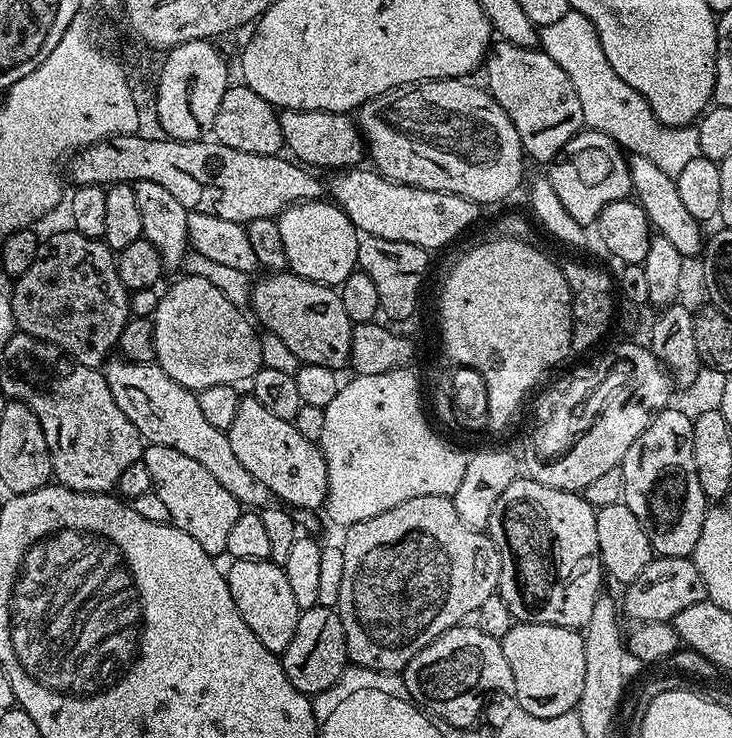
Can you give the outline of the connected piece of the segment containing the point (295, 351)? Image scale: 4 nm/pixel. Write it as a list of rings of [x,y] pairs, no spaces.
[[[291,270],[264,274],[260,281],[251,285],[250,309],[257,321],[265,324],[267,331],[276,335],[285,343],[289,357],[295,358],[300,364],[314,366],[330,366],[331,368],[348,368],[352,358],[352,320],[342,306],[342,298],[335,287],[319,284],[297,276]]]

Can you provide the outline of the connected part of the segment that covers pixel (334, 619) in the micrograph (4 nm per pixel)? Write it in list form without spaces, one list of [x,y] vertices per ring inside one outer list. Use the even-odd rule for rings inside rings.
[[[305,608],[298,618],[298,630],[282,653],[282,663],[292,685],[309,698],[325,692],[343,674],[349,663],[340,614],[335,608]]]

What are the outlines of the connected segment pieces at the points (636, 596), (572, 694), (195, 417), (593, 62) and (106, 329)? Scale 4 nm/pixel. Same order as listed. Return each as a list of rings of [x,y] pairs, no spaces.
[[[656,556],[634,582],[630,582],[623,589],[624,604],[622,600],[622,612],[629,616],[629,621],[643,622],[646,620],[662,620],[671,622],[675,616],[684,610],[686,606],[694,606],[694,602],[702,602],[706,598],[702,576],[694,566],[694,562],[687,556]]]
[[[516,622],[513,623],[510,634],[506,634],[500,641],[500,645],[506,666],[510,666],[510,674],[514,674],[512,692],[516,696],[515,703],[526,710],[526,714],[534,714],[534,718],[558,718],[558,714],[566,714],[579,705],[582,682],[586,678],[586,650],[584,637],[577,629]]]
[[[112,358],[103,365],[106,386],[110,386],[110,394],[114,394],[114,402],[118,402],[118,410],[134,422],[138,434],[148,444],[170,446],[170,450],[178,450],[178,454],[186,454],[186,458],[194,458],[209,474],[214,477],[230,494],[234,494],[241,506],[252,510],[267,508],[274,497],[270,486],[265,486],[238,462],[234,449],[230,447],[228,433],[213,426],[198,407],[198,398],[191,388],[182,386],[166,374],[159,364],[139,364],[123,358]]]
[[[571,10],[562,14],[558,22],[550,22],[550,26],[539,29],[538,44],[566,70],[566,78],[570,78],[570,86],[574,86],[574,94],[578,94],[578,103],[582,105],[584,123],[591,131],[606,134],[625,153],[650,158],[658,170],[673,178],[682,174],[683,167],[693,158],[701,155],[695,126],[671,128],[664,124],[654,110],[650,110],[647,98],[614,74],[614,66],[610,66],[606,54],[602,54],[598,30],[594,30],[594,22],[590,22],[586,14]]]
[[[75,230],[67,231],[56,232],[48,237],[45,235],[34,262],[30,262],[30,270],[15,277],[12,286],[12,318],[19,331],[61,348],[66,356],[71,356],[82,366],[100,368],[113,355],[122,330],[130,319],[130,289],[118,276],[117,253],[103,239],[86,238],[86,234]]]

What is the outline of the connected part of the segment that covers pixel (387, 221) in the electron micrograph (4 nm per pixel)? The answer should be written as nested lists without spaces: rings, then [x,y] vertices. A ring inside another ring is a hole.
[[[353,166],[337,171],[330,180],[330,196],[356,227],[366,236],[390,238],[390,242],[410,242],[419,248],[435,250],[456,240],[482,212],[481,205],[458,194],[422,190],[388,180],[368,166]]]

